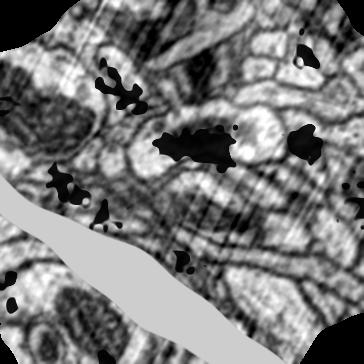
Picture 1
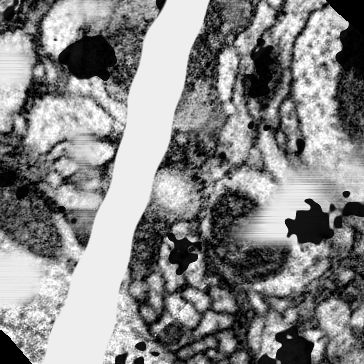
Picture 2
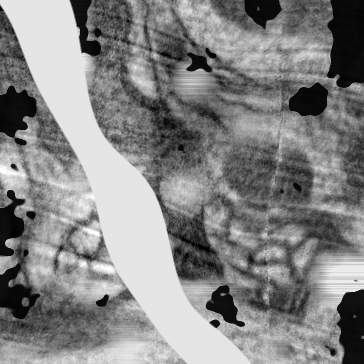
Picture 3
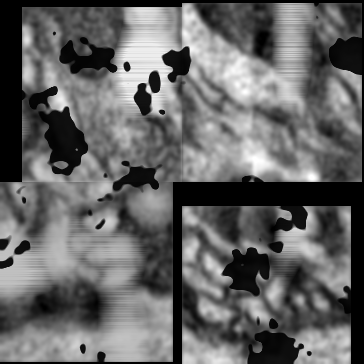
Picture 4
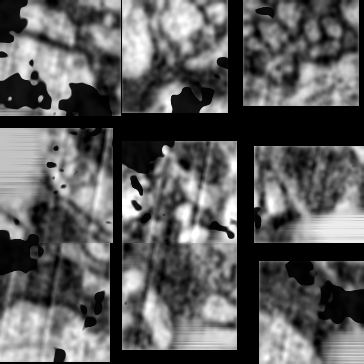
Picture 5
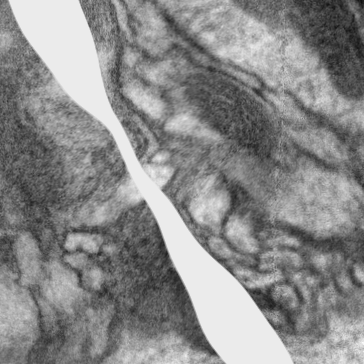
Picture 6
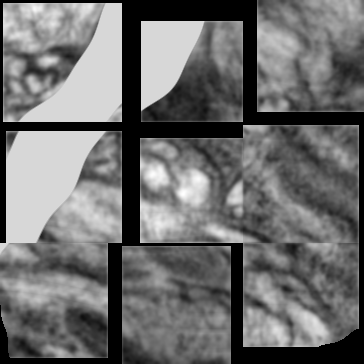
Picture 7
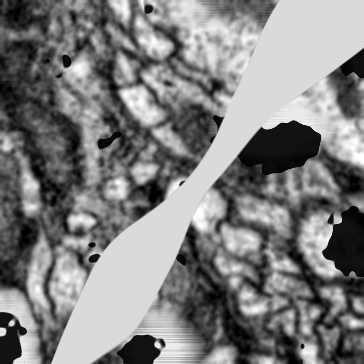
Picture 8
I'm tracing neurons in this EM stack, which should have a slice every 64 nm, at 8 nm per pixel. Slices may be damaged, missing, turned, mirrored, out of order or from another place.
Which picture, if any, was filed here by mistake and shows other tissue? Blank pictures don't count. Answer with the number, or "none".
1

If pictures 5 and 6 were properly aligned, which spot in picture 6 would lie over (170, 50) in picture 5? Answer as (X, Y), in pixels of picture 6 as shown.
(52, 308)

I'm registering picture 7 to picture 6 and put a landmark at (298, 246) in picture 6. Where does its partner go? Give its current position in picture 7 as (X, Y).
(96, 166)

